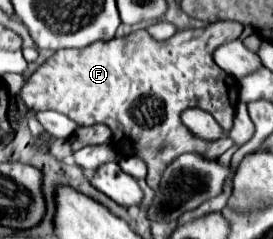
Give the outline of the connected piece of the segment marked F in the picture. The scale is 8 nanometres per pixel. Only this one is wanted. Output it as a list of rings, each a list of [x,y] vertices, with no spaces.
[[[218,21],[202,29],[180,31],[166,41],[154,41],[146,29],[140,29],[126,37],[90,43],[82,49],[62,49],[30,75],[20,90],[20,97],[28,111],[60,111],[80,125],[108,125],[120,155],[140,155],[146,161],[146,181],[156,191],[162,171],[178,155],[196,153],[208,161],[216,161],[234,145],[230,137],[216,141],[194,137],[180,121],[180,113],[188,107],[198,107],[212,113],[224,131],[232,129],[238,83],[214,63],[212,53],[222,43],[240,35],[240,23]]]

